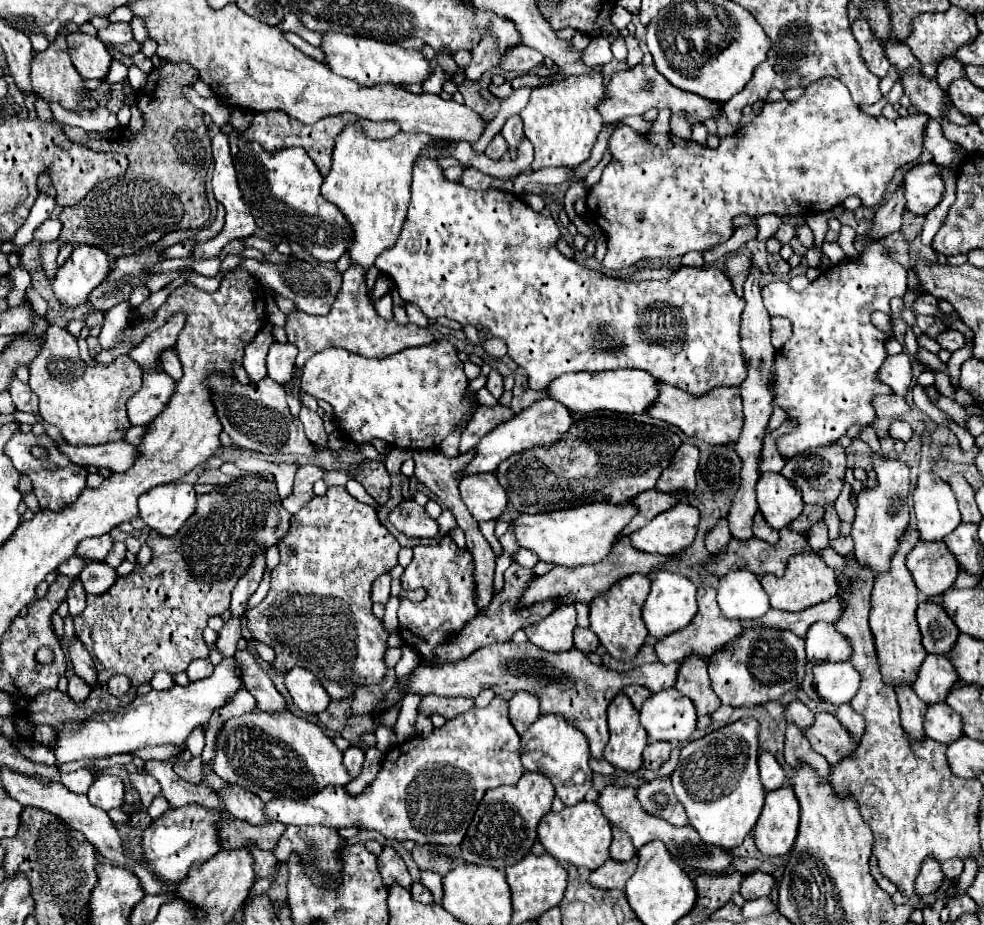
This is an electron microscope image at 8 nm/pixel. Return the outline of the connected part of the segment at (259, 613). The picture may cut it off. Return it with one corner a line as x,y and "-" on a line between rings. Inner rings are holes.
328,487
322,497
314,497
290,517
290,529
276,547
280,551
280,565
270,573
272,583
268,597
246,611
252,639
270,645
276,651
276,659
270,663
272,669
276,673
286,673
292,667
304,667
322,681
332,699
352,695
358,685
380,683
386,673
384,651
388,633
384,631
382,621
372,613
370,591
376,577
398,563
400,543
380,523
376,509
356,501
346,487
-
288,545
296,549
294,555
288,551

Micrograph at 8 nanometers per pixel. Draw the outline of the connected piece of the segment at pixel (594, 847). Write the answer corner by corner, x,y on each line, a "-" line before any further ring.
580,801
574,807
564,807
560,813
546,813
538,823
538,839
544,849
558,861
568,861
580,869
598,869
608,861
608,847
612,843
610,821
604,817
602,809
596,803

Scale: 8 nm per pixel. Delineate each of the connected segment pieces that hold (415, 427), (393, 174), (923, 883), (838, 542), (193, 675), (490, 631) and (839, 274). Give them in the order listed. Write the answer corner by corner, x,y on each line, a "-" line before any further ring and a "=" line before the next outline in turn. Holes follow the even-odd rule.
436,341
436,343
430,343
430,345
422,345
422,347
410,347
410,349
404,349
396,355
390,355
390,357
384,357
384,359
368,359
368,357
362,357
358,353
352,353
352,351
346,351
346,349
324,349
320,353
316,353
302,369
302,377
300,377
300,391
302,393
308,393
308,395
314,395
316,399
324,399
328,401
332,407
334,407
334,417
338,421
338,427
340,431
354,439
354,441
370,441
372,437
380,437
384,439
388,445
392,447
402,447
402,449
436,449
448,435
452,435
460,421
464,419
464,415
468,411
472,411
472,407
476,407
476,395
474,393
468,393
468,377
464,375
464,367
462,367
462,361
458,359
458,351
448,343
448,341
=
346,125
336,137
332,155
332,169
322,183
322,195
334,203
354,231
354,243
348,249
352,265
362,265
366,271
376,257
390,249
400,235
404,217
408,213
412,163
424,145
432,145
434,137
416,133
398,133
392,139
372,141
358,125
=
934,859
924,861
922,871
916,877
916,895
924,897
924,895
934,893
942,885
942,881
944,881
944,875
940,871
940,863
=
838,537
838,539
832,539
830,541
830,547
838,553
838,555
842,555
842,557
848,557
850,553
852,553
852,549
854,549
854,541
852,541
852,537
=
196,659
196,661
190,663
190,667
188,667
186,673
188,673
190,681
198,681
198,679
210,677
212,669
214,669
214,665
210,663
210,659
=
512,563
504,573
504,589
492,599
492,605
488,605
488,613
484,613
484,617
474,617
472,621
468,621
468,625
450,643
440,645
436,649
436,663
454,663
468,657
468,653
474,653
480,647
492,645
496,641
510,641
518,629
526,629
528,625
540,623
544,617
548,617
556,609
556,601
544,601
544,605
528,605
528,609
514,609
516,601
520,601
520,593
524,593
524,585
528,585
532,577
536,577
534,569
524,569
522,565
=
872,241
870,247
860,253
860,263
856,267
830,267
802,293
796,293
786,281
776,281
762,289
768,313
772,317
790,319
794,331
790,341
776,351
776,401
788,411
790,419
798,421
798,431
794,433
796,437
786,437
784,455
792,457
796,453
804,453
806,449
838,441
842,435
846,435
848,427
868,425
874,419
874,409
870,405
872,397
892,393
892,389
876,381
876,371
888,355
884,351
886,335
872,325
870,313
881,311
892,320
890,299
904,297
906,289
906,269
888,257
888,249
880,241
-
868,355
874,359
872,367
868,367

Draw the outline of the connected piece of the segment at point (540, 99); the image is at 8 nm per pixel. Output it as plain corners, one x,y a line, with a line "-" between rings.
568,77
532,89
528,105
520,111
526,137
534,145
532,169
576,167
590,157
596,137
604,125
596,105
604,97
604,83
596,77

